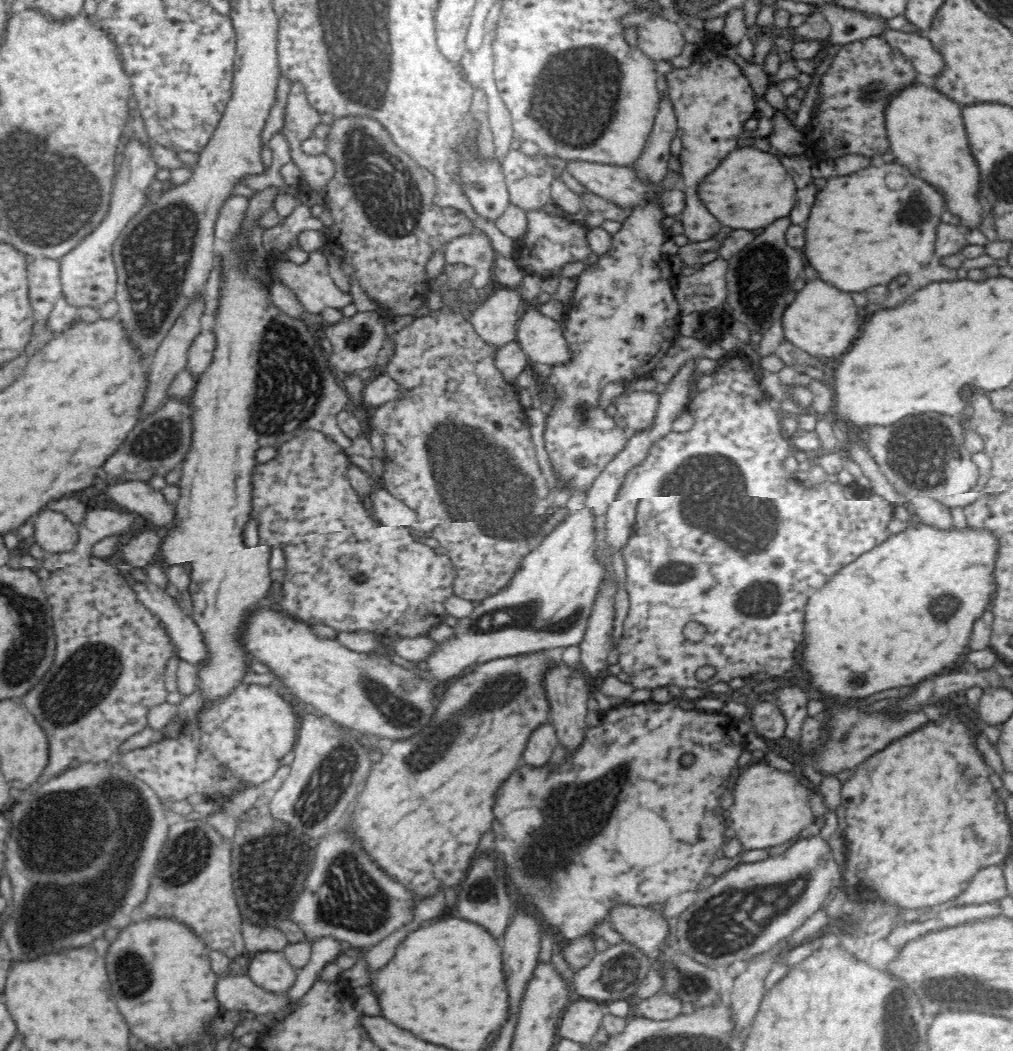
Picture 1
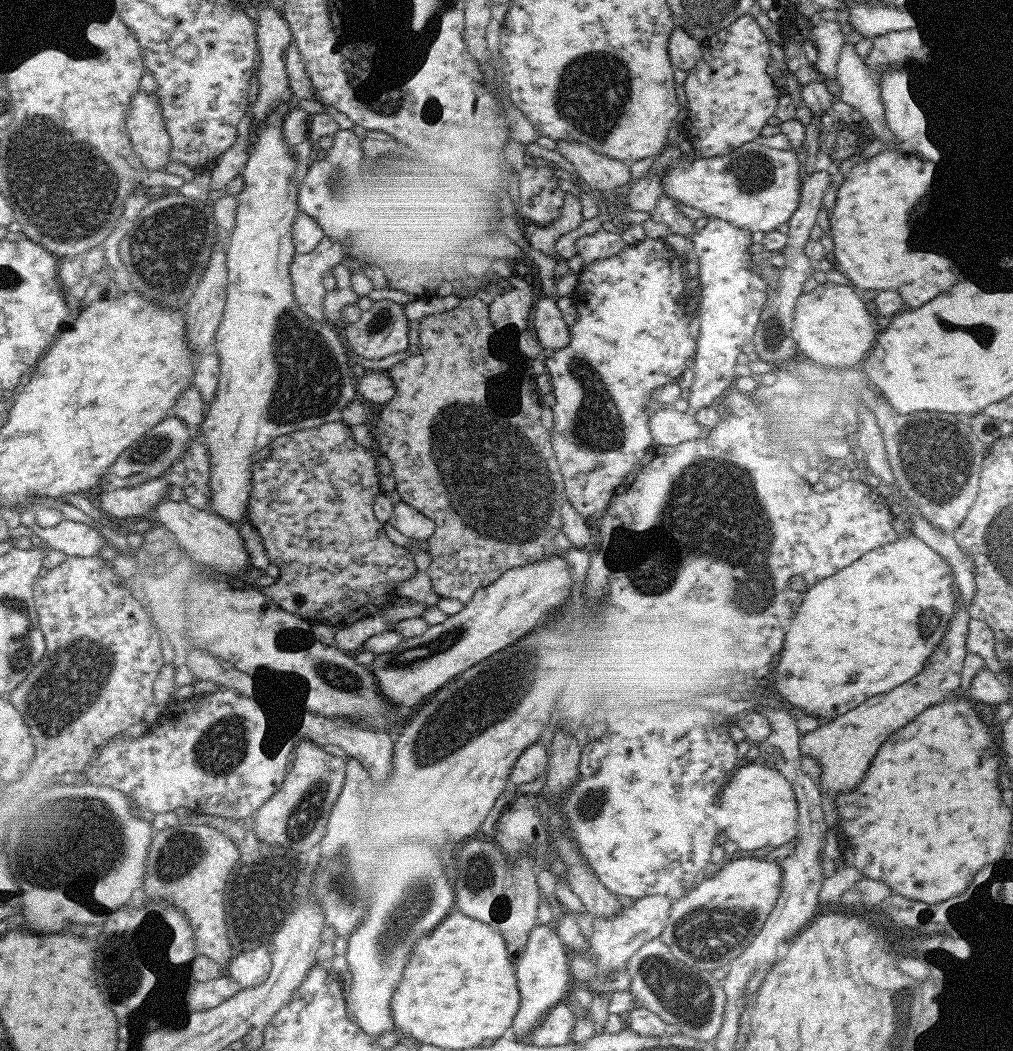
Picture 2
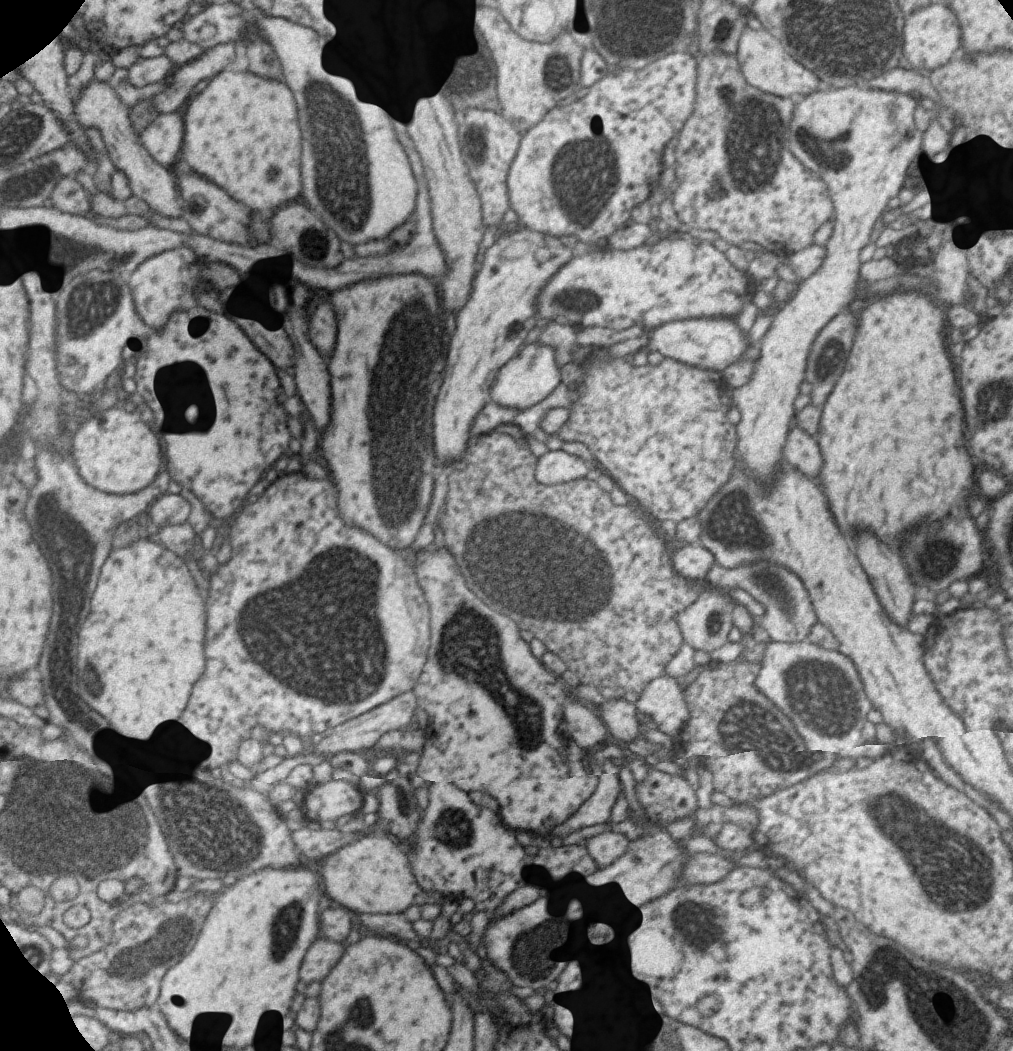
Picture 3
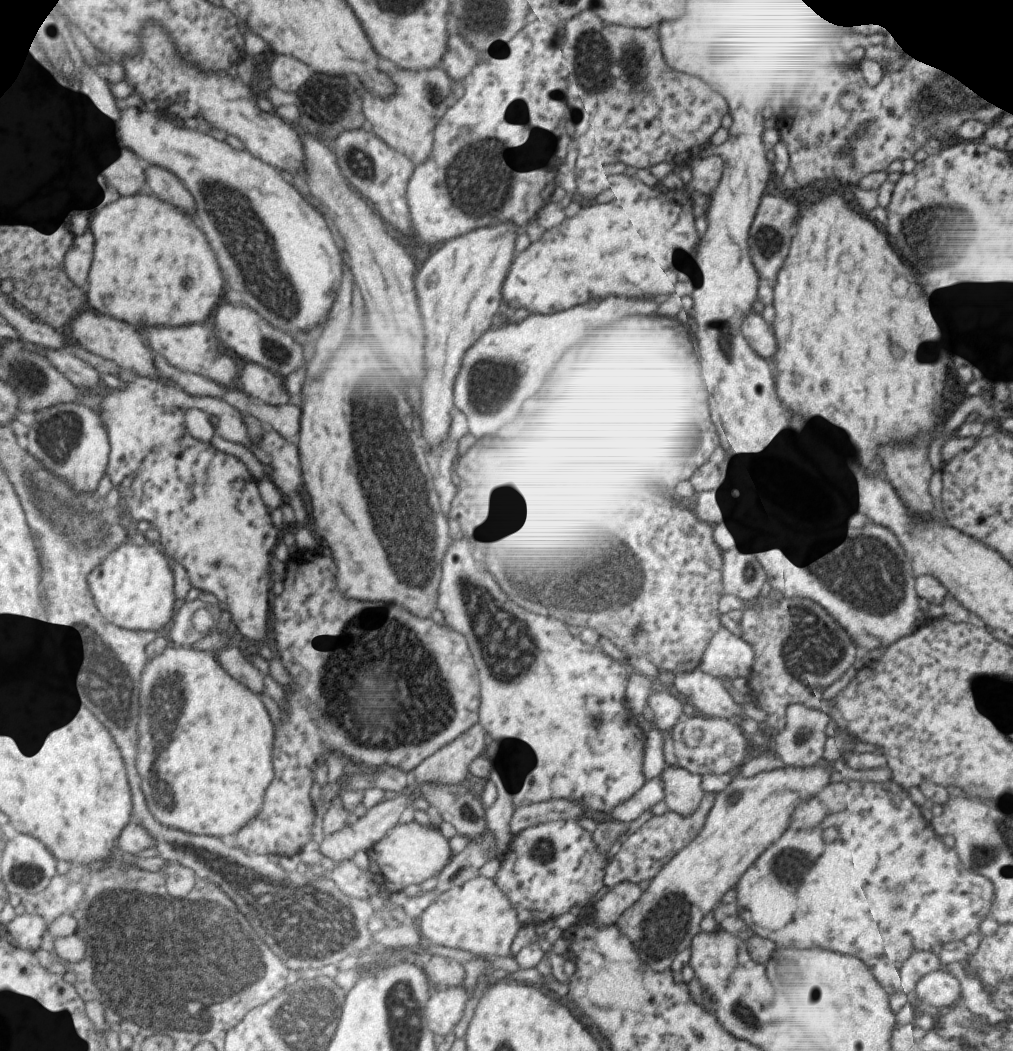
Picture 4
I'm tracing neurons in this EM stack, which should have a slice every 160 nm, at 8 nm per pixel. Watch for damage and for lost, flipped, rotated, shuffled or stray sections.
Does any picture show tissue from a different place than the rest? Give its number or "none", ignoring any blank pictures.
none

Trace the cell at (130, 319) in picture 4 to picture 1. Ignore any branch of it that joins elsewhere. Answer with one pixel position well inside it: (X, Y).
(448, 985)

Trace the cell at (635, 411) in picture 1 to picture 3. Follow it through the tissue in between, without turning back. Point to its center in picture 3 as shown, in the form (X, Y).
(362, 731)

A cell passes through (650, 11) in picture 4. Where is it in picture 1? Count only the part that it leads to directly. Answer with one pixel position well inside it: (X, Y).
(23, 747)

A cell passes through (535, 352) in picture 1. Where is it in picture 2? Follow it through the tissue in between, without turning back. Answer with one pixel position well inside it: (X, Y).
(553, 334)

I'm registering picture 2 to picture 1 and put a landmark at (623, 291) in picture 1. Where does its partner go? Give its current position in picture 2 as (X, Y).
(635, 290)

